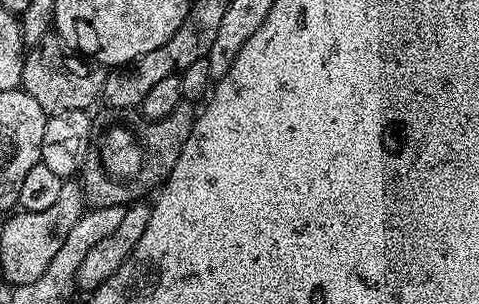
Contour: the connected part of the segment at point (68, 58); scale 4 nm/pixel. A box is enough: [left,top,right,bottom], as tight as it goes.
[21,33,108,116]

